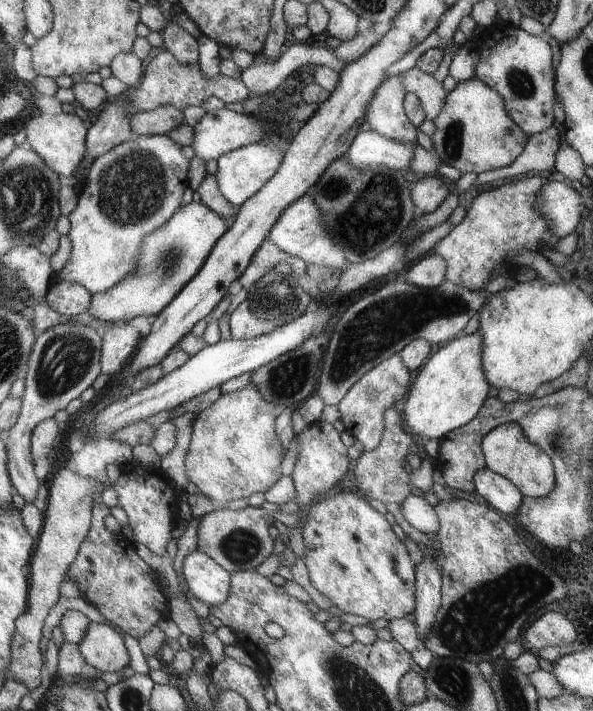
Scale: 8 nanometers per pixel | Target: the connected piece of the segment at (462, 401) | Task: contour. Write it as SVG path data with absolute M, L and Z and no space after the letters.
M461 334L447 344L441 344L439 350L429 356L429 362L421 366L415 380L411 382L411 390L401 402L405 424L413 434L419 434L423 440L441 440L453 430L477 418L481 406L485 406L485 396L489 392L489 384L481 368L481 354L483 336Z

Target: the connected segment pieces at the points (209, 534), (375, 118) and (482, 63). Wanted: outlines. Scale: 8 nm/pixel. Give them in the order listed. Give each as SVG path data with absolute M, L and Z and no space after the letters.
M223 506L203 516L197 530L197 544L201 552L207 552L231 574L237 574L241 570L257 572L273 554L279 552L277 540L271 540L271 534L269 534L271 524L279 526L279 520L275 514L263 508L245 508L245 510L235 512Z
M401 74L389 76L381 82L377 94L373 94L373 102L367 108L365 122L369 124L369 132L375 132L383 138L401 144L417 146L417 128L405 116L405 90L401 88Z
M493 22L489 28L481 28L473 42L481 56L473 78L491 86L505 98L507 116L517 126L521 126L527 136L549 130L555 122L553 104L557 92L555 70L551 68L551 48L547 44L547 38L529 36L527 32L505 22Z

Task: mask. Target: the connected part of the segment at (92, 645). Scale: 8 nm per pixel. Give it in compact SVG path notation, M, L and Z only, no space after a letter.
M91 624L81 652L87 658L87 664L93 666L99 674L115 674L131 666L131 654L125 636L107 624Z

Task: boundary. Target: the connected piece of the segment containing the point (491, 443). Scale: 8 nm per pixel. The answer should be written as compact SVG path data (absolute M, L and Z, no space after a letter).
M505 422L497 426L497 430L491 430L489 436L483 440L483 454L485 454L485 468L513 482L521 490L521 496L541 500L547 494L553 494L555 486L553 460L537 444L525 440L525 432L521 432L521 428L515 422Z

